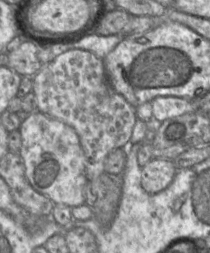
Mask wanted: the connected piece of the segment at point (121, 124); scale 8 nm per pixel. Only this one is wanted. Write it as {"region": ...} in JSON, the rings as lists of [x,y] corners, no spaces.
{"region":[[[72,49],[48,62],[32,76],[32,81],[32,92],[37,100],[37,111],[68,124],[78,134],[86,157],[88,180],[93,180],[105,173],[105,158],[112,150],[122,148],[129,142],[137,117],[135,107],[112,88],[105,71],[103,59],[87,50]]]}

